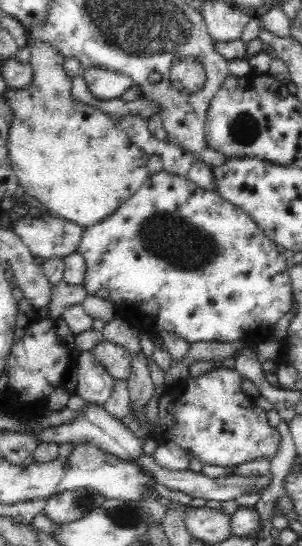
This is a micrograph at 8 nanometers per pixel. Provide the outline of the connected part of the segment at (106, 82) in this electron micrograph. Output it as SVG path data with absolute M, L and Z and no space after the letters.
M87 68L83 75L89 92L98 100L120 99L122 94L134 86L129 76L102 68Z

